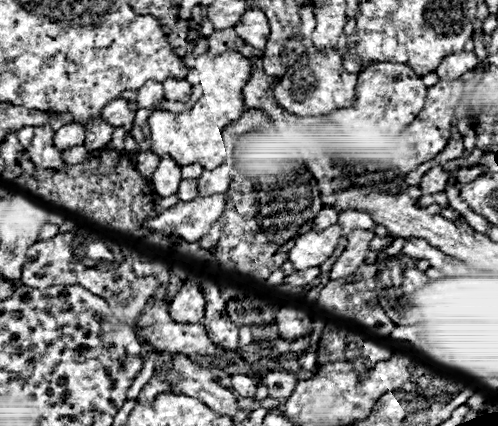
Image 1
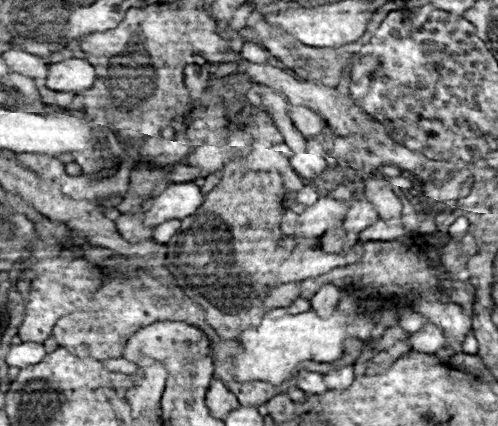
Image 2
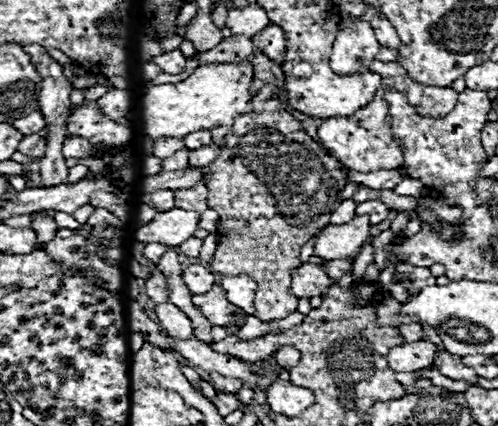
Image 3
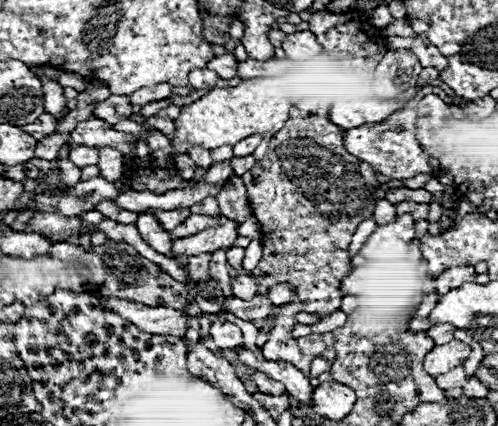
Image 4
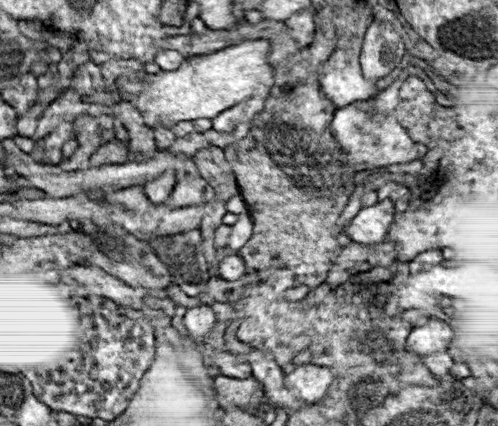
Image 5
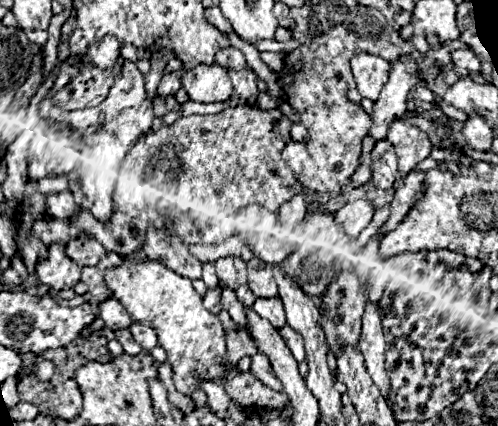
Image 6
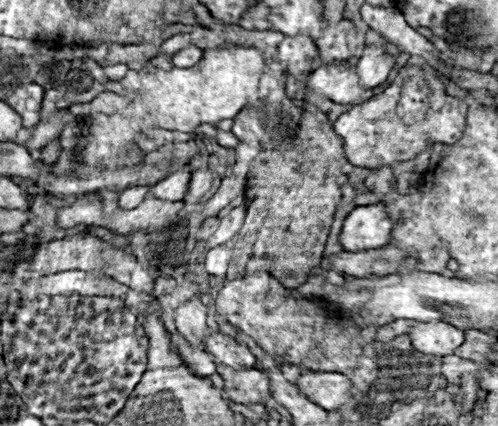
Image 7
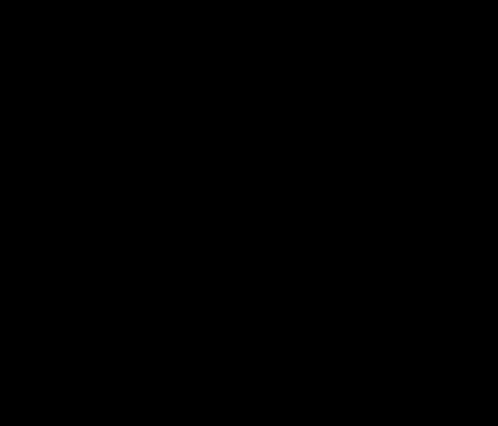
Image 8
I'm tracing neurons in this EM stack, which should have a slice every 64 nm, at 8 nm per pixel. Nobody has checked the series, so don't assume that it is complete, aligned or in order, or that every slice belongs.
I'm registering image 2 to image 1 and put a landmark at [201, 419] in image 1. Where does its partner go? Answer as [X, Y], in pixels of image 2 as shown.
[294, 20]

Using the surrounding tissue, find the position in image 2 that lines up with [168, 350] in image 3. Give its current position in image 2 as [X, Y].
[310, 85]

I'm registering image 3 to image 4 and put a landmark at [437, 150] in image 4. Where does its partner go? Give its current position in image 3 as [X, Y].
[402, 147]

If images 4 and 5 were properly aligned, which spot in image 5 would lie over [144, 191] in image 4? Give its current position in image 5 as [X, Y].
[125, 163]

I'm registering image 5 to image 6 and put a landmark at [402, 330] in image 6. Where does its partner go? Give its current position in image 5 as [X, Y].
[96, 314]

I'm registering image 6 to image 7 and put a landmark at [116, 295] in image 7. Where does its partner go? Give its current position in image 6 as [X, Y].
[377, 312]

